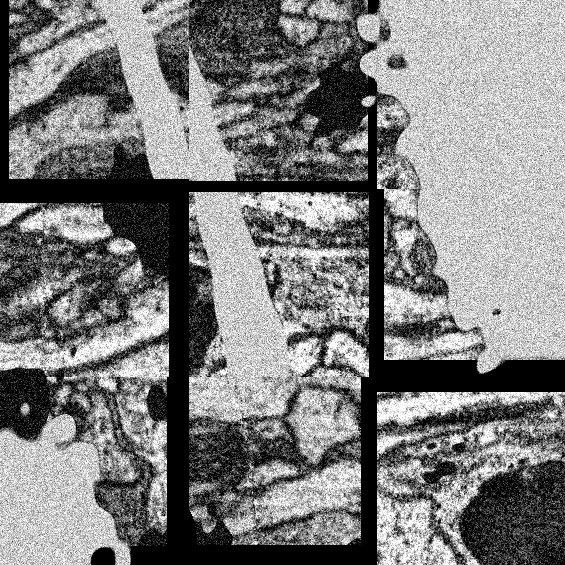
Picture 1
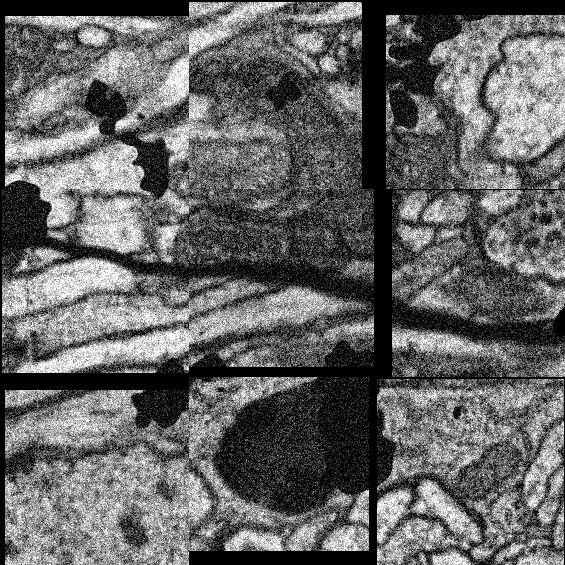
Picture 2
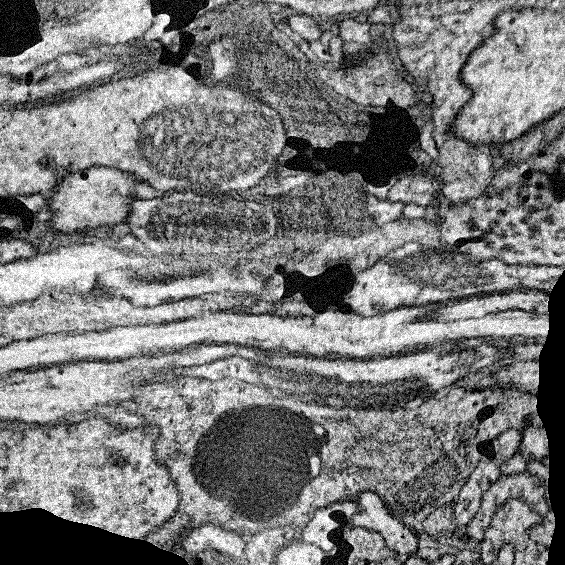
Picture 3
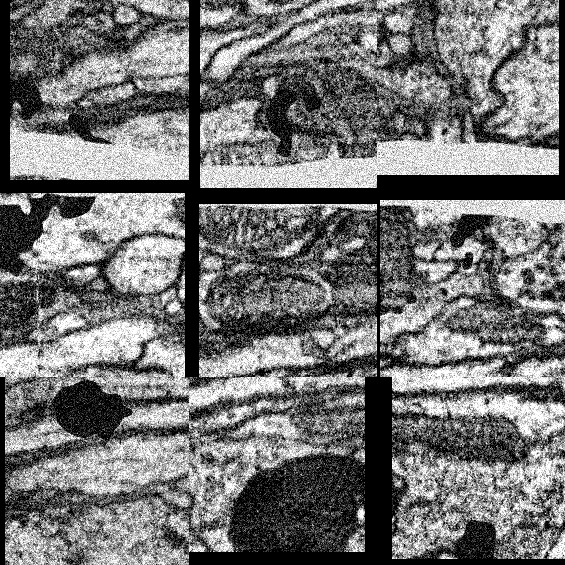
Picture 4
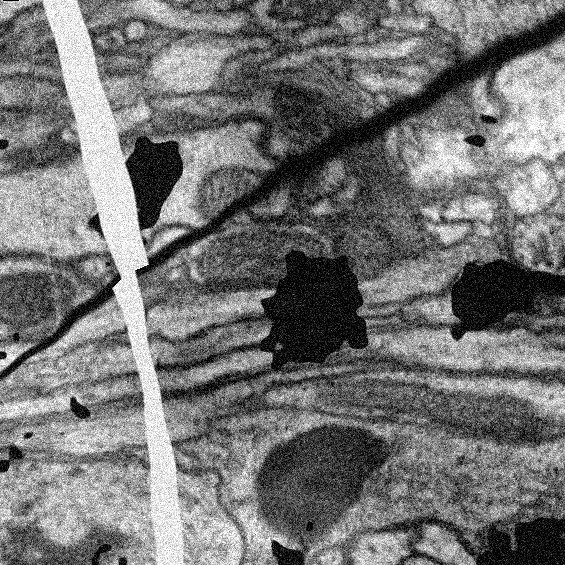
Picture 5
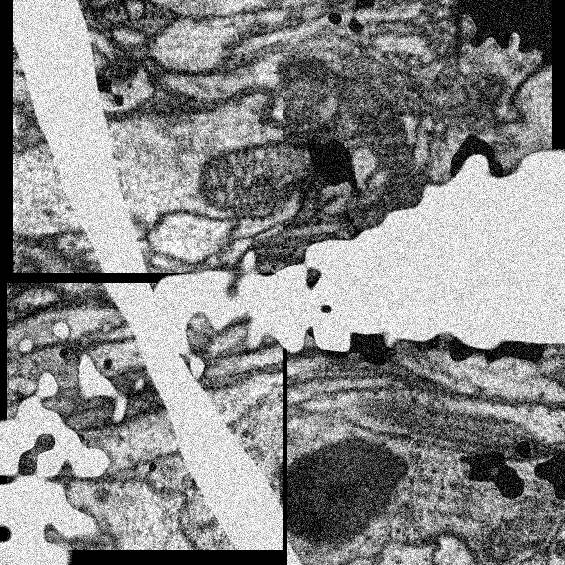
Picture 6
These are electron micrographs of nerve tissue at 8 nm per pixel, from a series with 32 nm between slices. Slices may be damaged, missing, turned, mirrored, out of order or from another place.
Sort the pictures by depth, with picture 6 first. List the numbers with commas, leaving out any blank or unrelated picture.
6, 5, 4, 3, 2, 1

